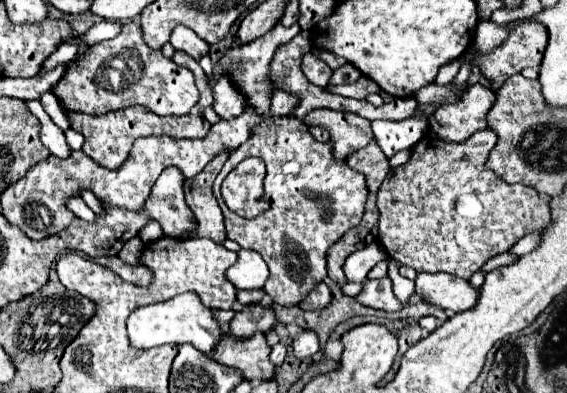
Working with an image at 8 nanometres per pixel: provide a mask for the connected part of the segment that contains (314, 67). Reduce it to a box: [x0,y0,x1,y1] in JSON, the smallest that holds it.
[302,52,332,86]

